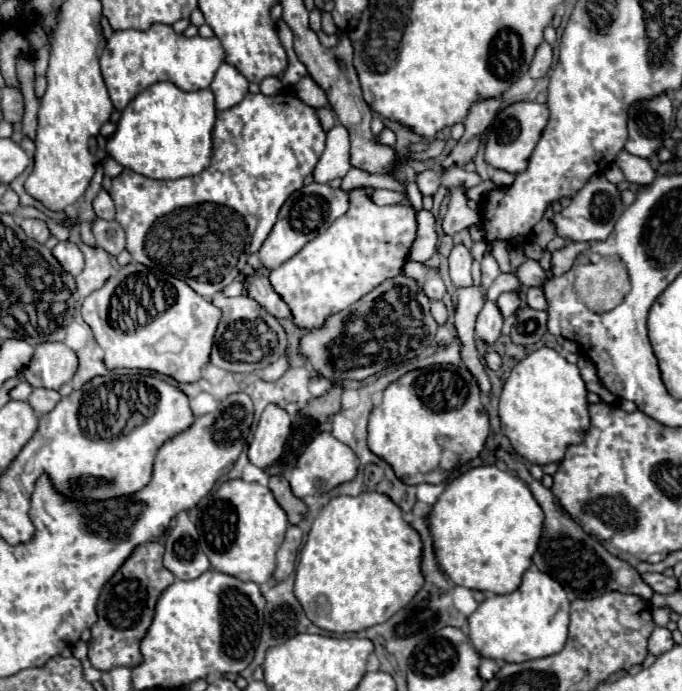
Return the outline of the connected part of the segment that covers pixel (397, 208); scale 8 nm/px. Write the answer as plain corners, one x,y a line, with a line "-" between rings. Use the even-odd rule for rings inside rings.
372,188
348,192
348,212
342,214
326,232
310,240
296,256
270,272
272,288
290,306
300,328
318,328
336,312
372,292
380,282
402,272
410,246
416,238
416,212
408,204
376,206
370,198

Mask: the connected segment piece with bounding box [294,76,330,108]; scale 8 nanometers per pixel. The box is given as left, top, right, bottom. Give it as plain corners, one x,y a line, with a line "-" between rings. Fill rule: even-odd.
304,76
304,78
294,86
294,90
296,90
296,94
300,96
300,100
304,100
306,104
316,106
316,108
330,108
328,98
326,98
326,92
324,92
310,76

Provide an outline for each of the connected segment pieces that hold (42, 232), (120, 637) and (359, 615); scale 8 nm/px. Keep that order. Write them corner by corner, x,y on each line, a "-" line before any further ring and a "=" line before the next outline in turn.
24,218
22,220
22,230
24,234
28,234
28,238
40,242
40,244
46,244
46,240
50,238
50,228
44,220
38,220
38,218
=
158,542
144,544
140,548
140,556
130,556
122,568
104,584
96,602
98,620
90,628
92,636
88,642
88,660
96,670
112,670
116,666
136,668
142,662
140,642
152,624
154,606
160,594
174,582
172,572
162,566
162,554
164,546
=
362,492
358,496
336,496
322,506
312,524
308,540
300,552
294,594
304,606
304,614
308,614
318,628
334,634
360,632
386,622
416,596
424,586
420,562
420,534
402,518
402,510
386,494

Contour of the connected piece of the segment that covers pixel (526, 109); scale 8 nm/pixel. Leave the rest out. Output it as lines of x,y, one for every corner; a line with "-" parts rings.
516,102
516,104
510,104
508,108
500,110
488,130
486,152
484,152
486,164
492,168
506,170
510,174
524,172
528,166
528,158
530,158
534,146
538,144
540,134
546,128
546,124
548,124
548,106
546,104

